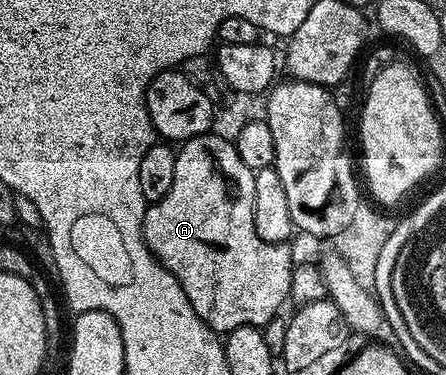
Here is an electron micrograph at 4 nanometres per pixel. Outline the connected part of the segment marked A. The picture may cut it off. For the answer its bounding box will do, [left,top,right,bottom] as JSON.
[143,135,295,334]

